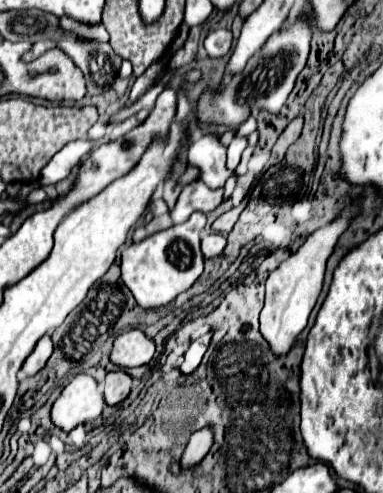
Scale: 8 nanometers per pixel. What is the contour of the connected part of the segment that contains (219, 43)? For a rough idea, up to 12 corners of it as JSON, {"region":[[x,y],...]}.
{"region":[[216,29],[204,39],[210,57],[224,57],[232,45],[228,29]]}

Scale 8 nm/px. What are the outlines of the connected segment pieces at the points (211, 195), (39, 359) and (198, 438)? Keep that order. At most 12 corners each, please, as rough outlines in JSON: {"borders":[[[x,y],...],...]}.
{"borders":[[[202,181],[184,185],[170,209],[172,223],[194,211],[208,213],[222,203],[224,189]],[[48,335],[24,361],[24,375],[36,375],[52,355]],[[208,427],[192,433],[180,467],[190,469],[212,447]]]}

